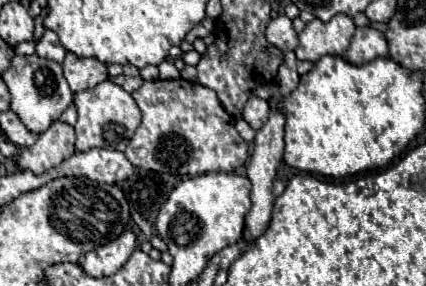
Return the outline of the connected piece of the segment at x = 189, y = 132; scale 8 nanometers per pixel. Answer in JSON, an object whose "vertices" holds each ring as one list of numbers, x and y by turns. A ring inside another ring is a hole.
{"vertices":[[151,80,143,82,139,90,131,94,141,108,143,122,135,130,135,136,125,148,125,156,133,166,153,170,153,172,167,172,175,176,197,176,205,172,235,172,247,162,247,144,235,130,235,120,223,110,217,94,201,84,179,80]]}

